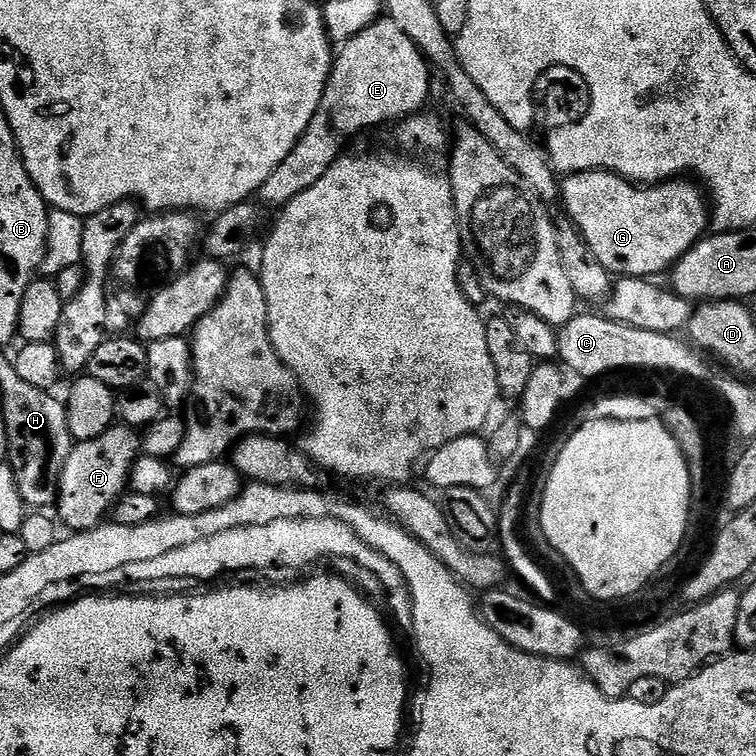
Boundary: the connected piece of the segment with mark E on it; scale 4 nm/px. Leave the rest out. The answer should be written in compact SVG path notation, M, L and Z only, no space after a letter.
M381 18L366 26L362 34L350 38L339 45L332 62L332 73L322 102L310 118L310 126L302 134L300 141L290 150L290 154L266 178L260 187L258 200L261 205L283 210L298 194L306 194L318 178L334 166L334 162L345 155L348 143L355 136L363 134L367 128L408 119L425 111L428 91L432 88L430 65L424 59L420 48L402 34L399 26L387 18Z

